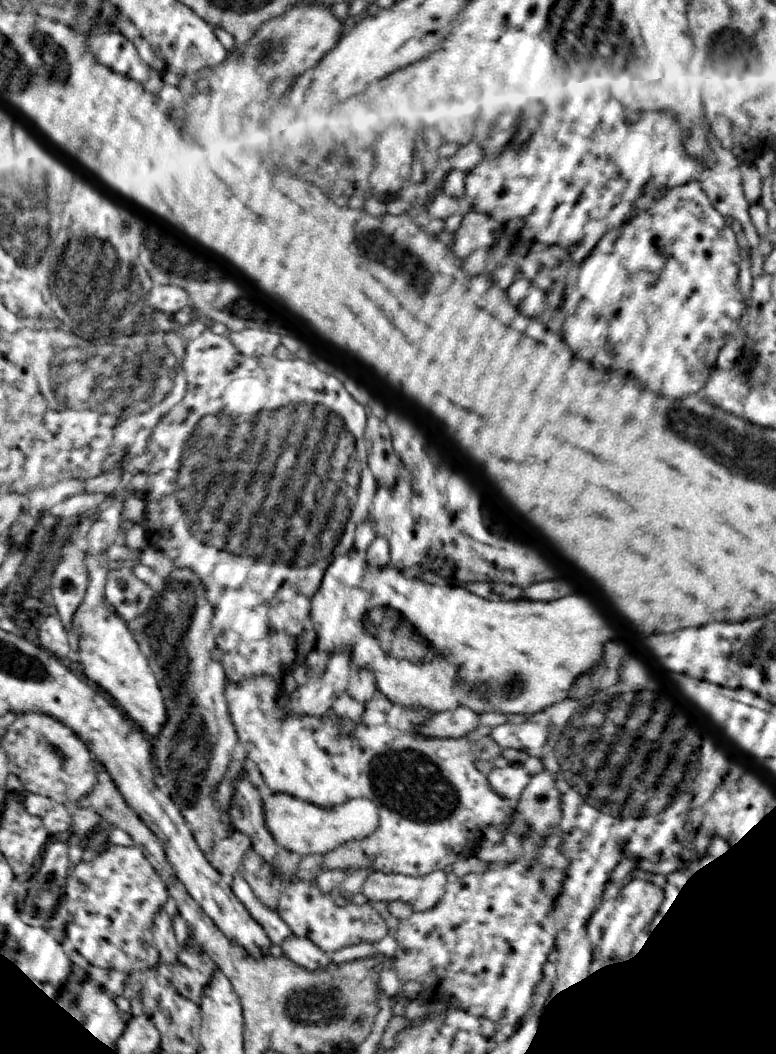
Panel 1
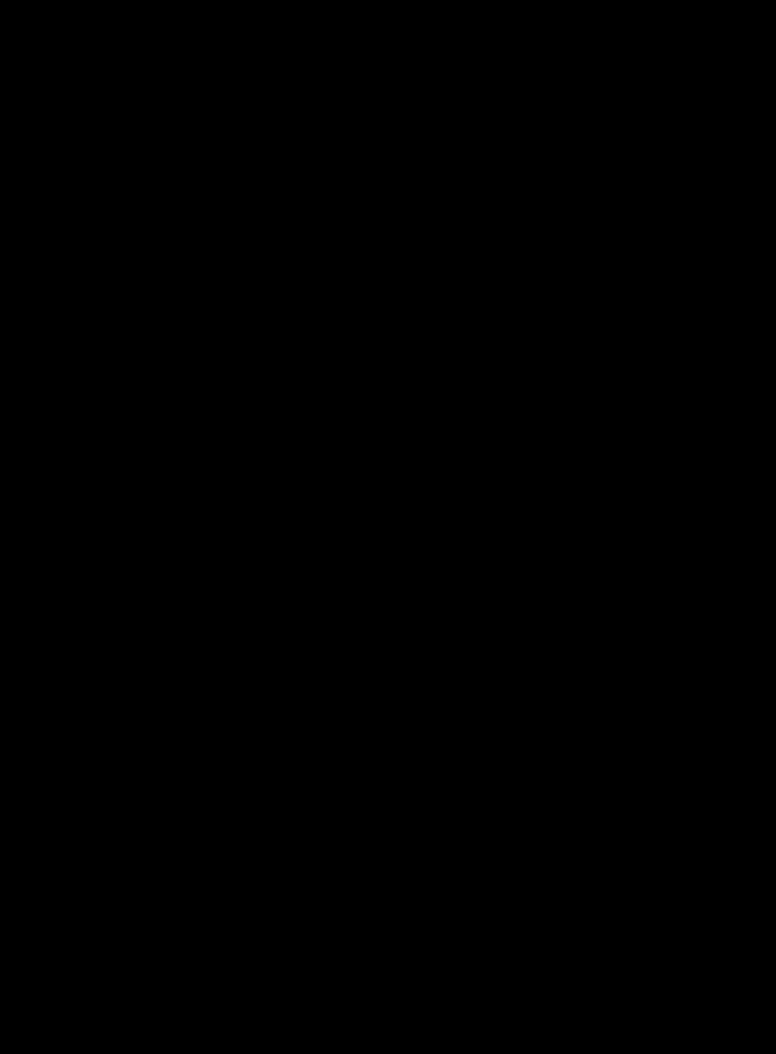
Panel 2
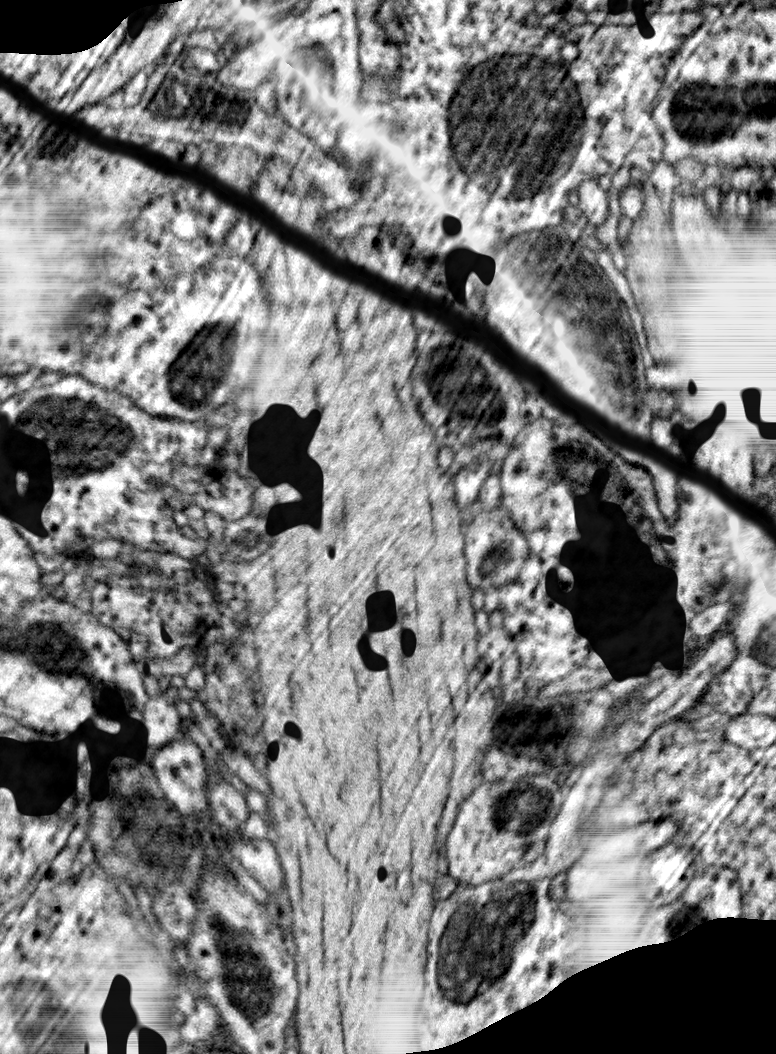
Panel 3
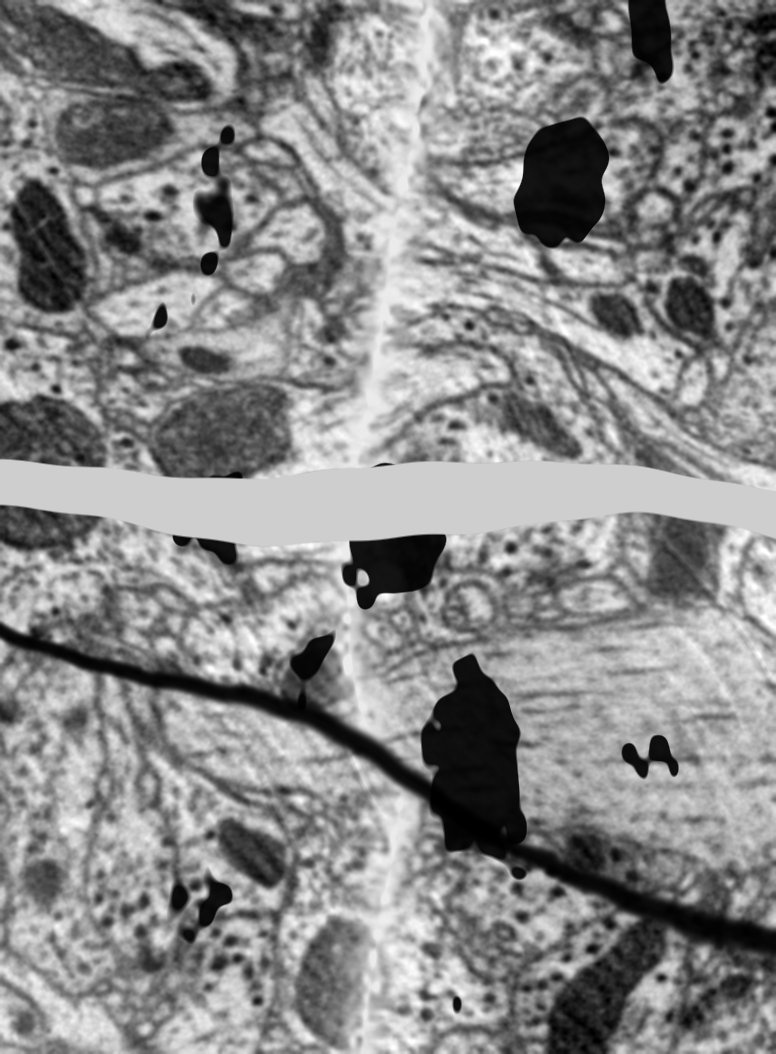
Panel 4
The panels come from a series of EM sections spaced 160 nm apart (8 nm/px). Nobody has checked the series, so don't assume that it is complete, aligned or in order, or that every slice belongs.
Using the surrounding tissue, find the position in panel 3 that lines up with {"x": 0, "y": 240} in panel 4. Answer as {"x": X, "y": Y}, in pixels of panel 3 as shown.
{"x": 742, "y": 62}

